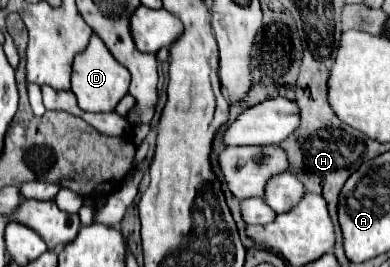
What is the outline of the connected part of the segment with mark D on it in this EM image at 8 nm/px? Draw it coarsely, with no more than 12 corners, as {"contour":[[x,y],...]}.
{"contour":[[98,34],[72,64],[86,112],[112,112],[130,74]]}

